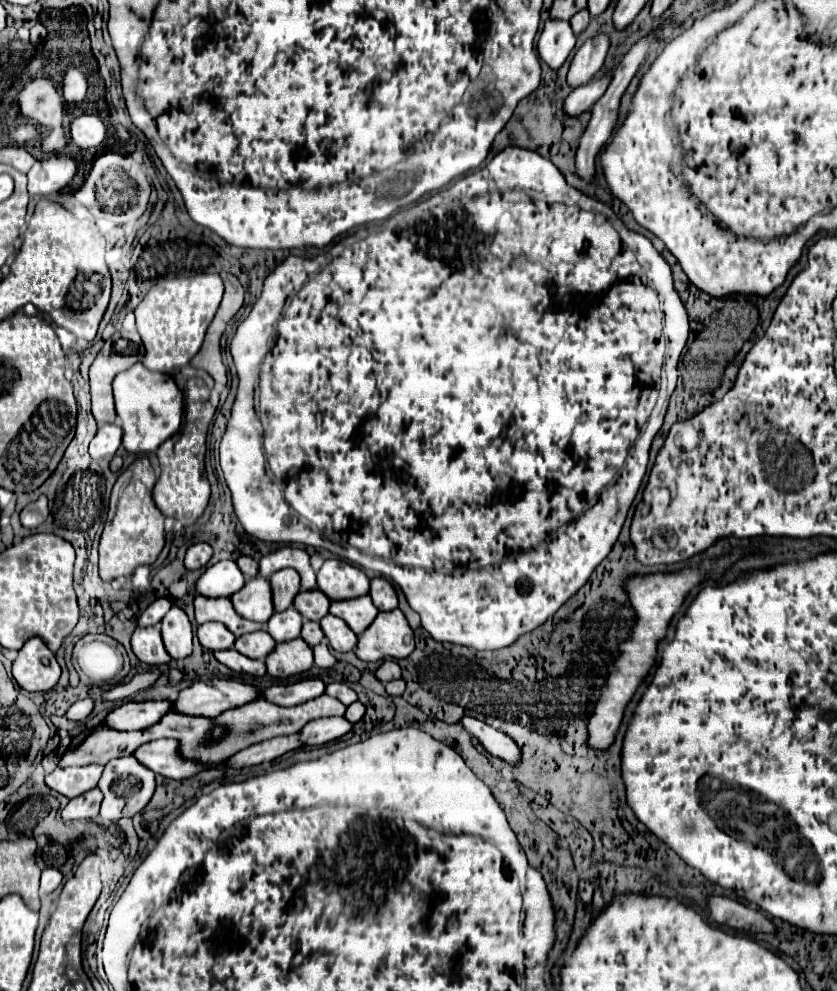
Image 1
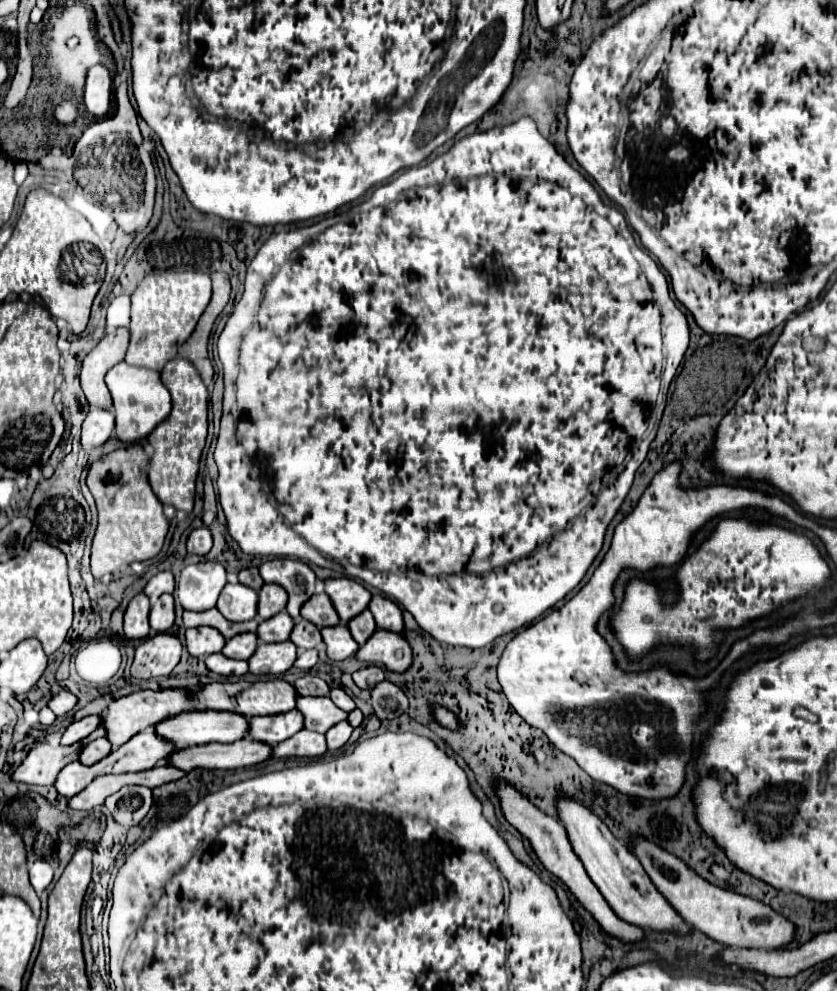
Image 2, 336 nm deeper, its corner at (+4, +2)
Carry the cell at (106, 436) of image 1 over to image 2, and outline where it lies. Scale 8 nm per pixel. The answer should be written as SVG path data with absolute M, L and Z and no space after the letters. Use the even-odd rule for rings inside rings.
M95 408L87 414L83 422L83 432L81 432L81 444L85 448L95 448L103 446L109 436L113 434L113 412Z

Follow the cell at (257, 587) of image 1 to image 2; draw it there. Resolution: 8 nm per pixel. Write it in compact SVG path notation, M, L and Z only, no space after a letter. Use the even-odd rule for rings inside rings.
M227 584L217 602L219 612L231 622L245 622L257 616L257 592L243 584Z

